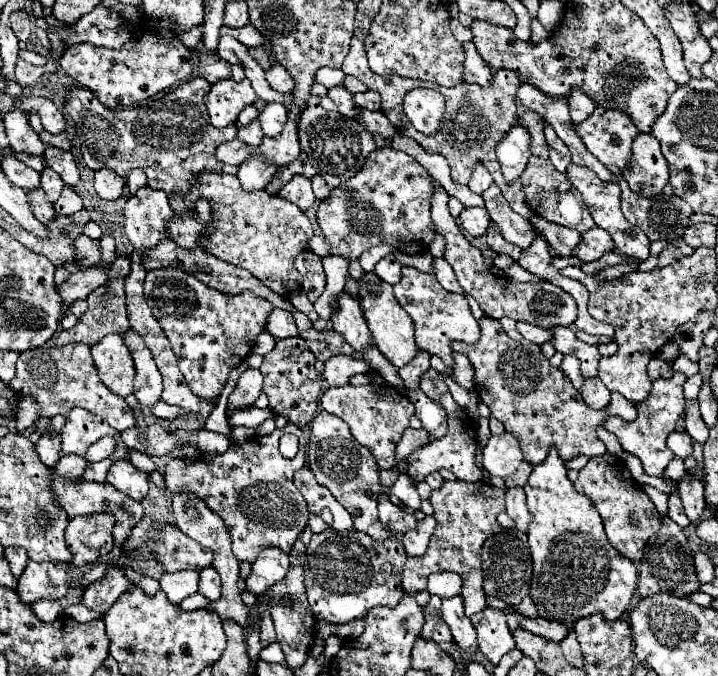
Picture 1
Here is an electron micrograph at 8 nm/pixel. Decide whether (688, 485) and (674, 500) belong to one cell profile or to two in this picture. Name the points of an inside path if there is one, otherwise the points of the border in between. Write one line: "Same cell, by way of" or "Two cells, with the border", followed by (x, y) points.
Two cells, with the border (677, 493), (681, 497), (686, 517), (689, 517), (689, 520), (692, 523)

